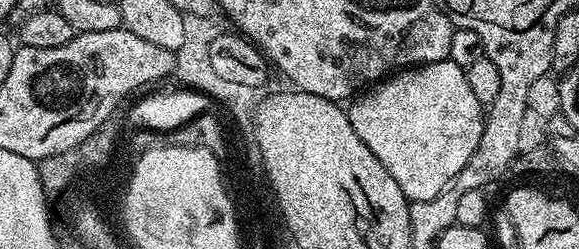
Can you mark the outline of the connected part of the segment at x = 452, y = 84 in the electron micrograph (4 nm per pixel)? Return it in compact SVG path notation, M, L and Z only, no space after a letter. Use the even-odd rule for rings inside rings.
M448 58L400 70L374 84L351 105L347 116L353 129L357 129L357 137L361 137L361 141L369 145L373 157L377 157L377 161L389 169L389 177L401 185L405 197L411 203L429 201L429 197L437 197L441 189L454 183L457 173L461 173L469 157L475 155L485 126L484 104L479 103L473 89L469 89L466 70Z

